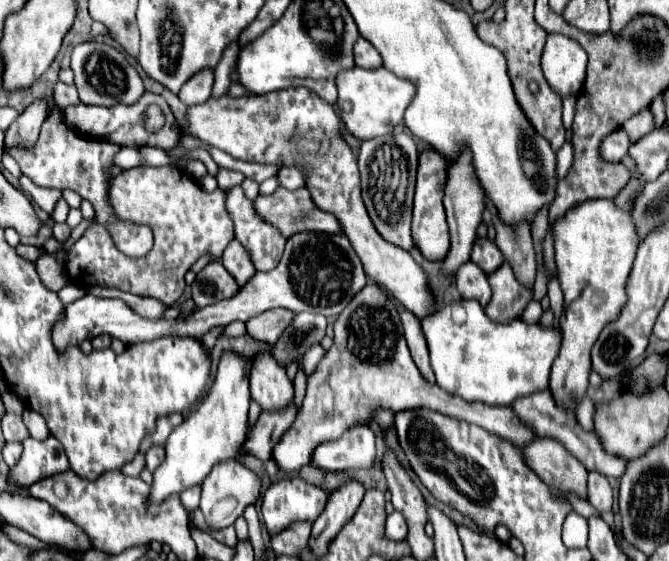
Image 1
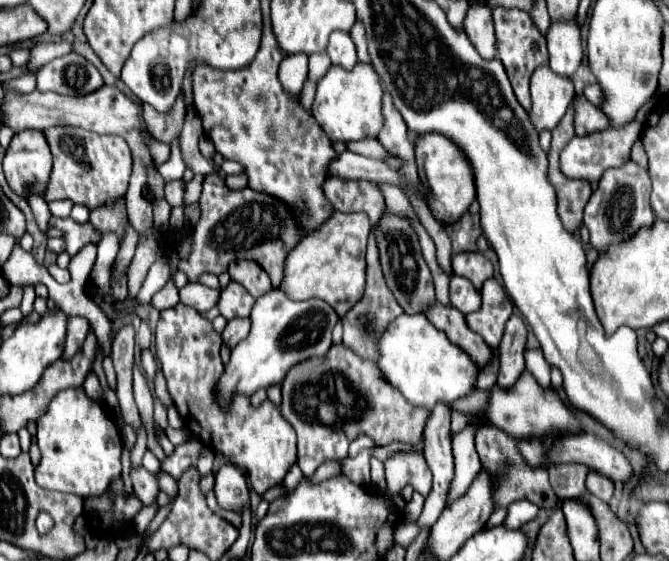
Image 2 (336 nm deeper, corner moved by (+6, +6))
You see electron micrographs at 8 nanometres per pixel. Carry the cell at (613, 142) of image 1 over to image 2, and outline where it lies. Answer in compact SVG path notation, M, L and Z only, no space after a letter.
M652 100L646 102L636 120L626 124L624 128L618 128L618 130L612 130L612 128L606 128L602 132L594 132L594 134L588 134L588 136L582 136L582 138L572 138L564 150L560 152L560 170L564 176L568 178L576 178L576 180L588 180L588 182L598 182L604 174L604 170L608 168L616 168L616 166L622 166L626 162L626 158L630 156L630 148L632 144L638 140L640 136L640 130L642 130L642 120L646 120L648 112L652 108Z

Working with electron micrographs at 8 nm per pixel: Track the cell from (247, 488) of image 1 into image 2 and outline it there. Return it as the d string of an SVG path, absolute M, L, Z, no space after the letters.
M224 464L216 472L216 484L214 484L216 500L220 508L242 512L242 506L250 500L250 486L244 476L244 472L234 464Z

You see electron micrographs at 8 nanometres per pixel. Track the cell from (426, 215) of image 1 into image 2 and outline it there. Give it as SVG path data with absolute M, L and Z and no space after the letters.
M430 132L430 134L422 134L416 138L416 162L418 158L424 158L422 182L428 188L428 204L430 204L432 216L436 216L438 222L442 224L456 222L476 198L474 170L466 154L450 138Z

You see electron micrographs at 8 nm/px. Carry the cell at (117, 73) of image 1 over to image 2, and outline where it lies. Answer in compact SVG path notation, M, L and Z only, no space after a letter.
M72 52L54 58L38 72L38 90L56 94L88 94L102 86L102 76L98 70L80 54Z

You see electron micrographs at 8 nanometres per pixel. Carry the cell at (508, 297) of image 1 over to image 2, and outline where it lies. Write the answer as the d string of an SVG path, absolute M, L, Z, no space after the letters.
M486 280L482 290L482 308L466 316L468 328L480 334L490 348L496 348L504 334L504 324L512 316L512 302L506 296L504 288L494 280Z

